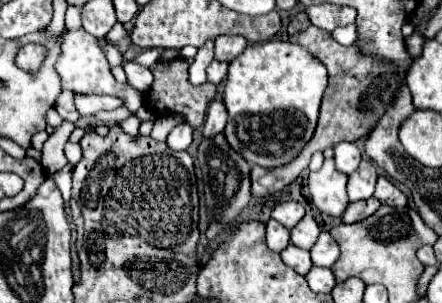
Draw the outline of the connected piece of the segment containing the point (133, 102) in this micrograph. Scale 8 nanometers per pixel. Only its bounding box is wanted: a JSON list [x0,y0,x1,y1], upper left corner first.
[54,28,142,113]

